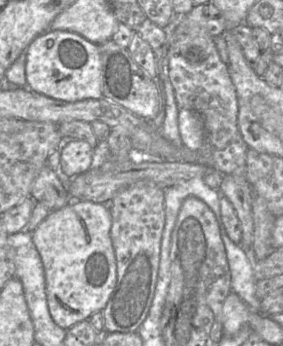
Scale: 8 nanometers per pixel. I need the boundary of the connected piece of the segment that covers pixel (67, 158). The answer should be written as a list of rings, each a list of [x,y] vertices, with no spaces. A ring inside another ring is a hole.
[[[66,140],[58,150],[60,152],[60,170],[68,178],[74,178],[91,169],[94,147],[87,141]]]

